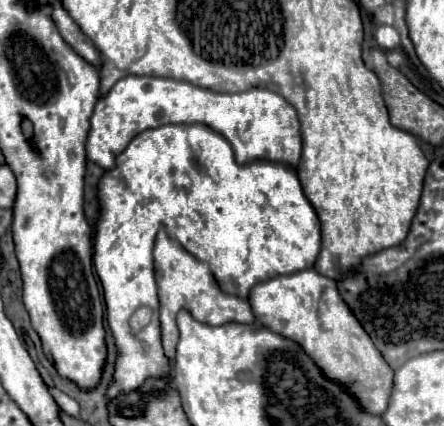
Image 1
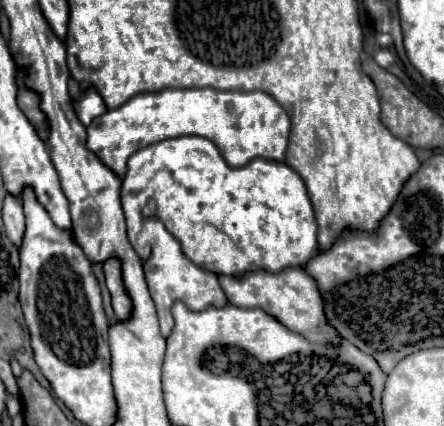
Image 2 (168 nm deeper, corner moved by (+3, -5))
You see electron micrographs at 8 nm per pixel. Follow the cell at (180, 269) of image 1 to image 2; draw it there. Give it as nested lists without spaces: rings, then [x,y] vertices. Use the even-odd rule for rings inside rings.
[[[144,210],[146,214],[146,224],[144,230],[148,234],[154,234],[154,242],[152,246],[152,254],[150,258],[144,262],[144,274],[146,274],[146,282],[148,282],[148,290],[150,296],[156,304],[158,310],[158,320],[160,320],[160,332],[164,338],[168,338],[172,334],[174,328],[174,320],[172,320],[172,304],[176,300],[184,302],[192,312],[202,312],[204,308],[222,308],[224,304],[228,304],[228,298],[224,296],[224,290],[220,288],[218,276],[214,276],[212,272],[206,272],[202,268],[198,268],[196,264],[192,264],[180,250],[178,240],[164,228],[164,224],[160,220],[156,220],[154,216],[150,216],[148,210]]]

